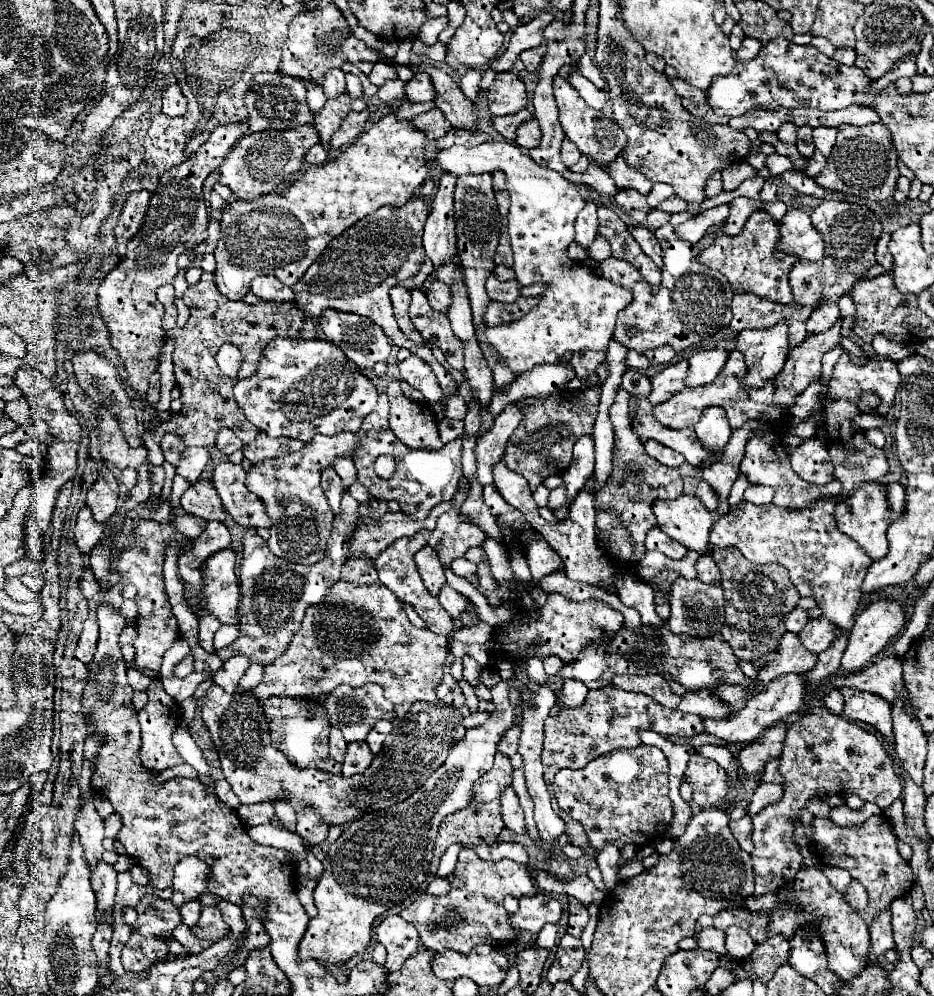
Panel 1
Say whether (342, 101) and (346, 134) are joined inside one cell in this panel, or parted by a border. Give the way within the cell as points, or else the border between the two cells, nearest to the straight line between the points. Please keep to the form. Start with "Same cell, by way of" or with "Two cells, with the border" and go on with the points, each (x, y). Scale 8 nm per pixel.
Two cells, with the border (329, 151), (329, 140), (337, 131), (337, 128), (340, 128), (346, 115), (351, 112)

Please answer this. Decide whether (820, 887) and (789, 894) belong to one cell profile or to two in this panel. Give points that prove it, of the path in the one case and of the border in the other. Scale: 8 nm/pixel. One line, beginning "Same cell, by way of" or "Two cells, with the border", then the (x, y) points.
Same cell, by way of (807, 899)

